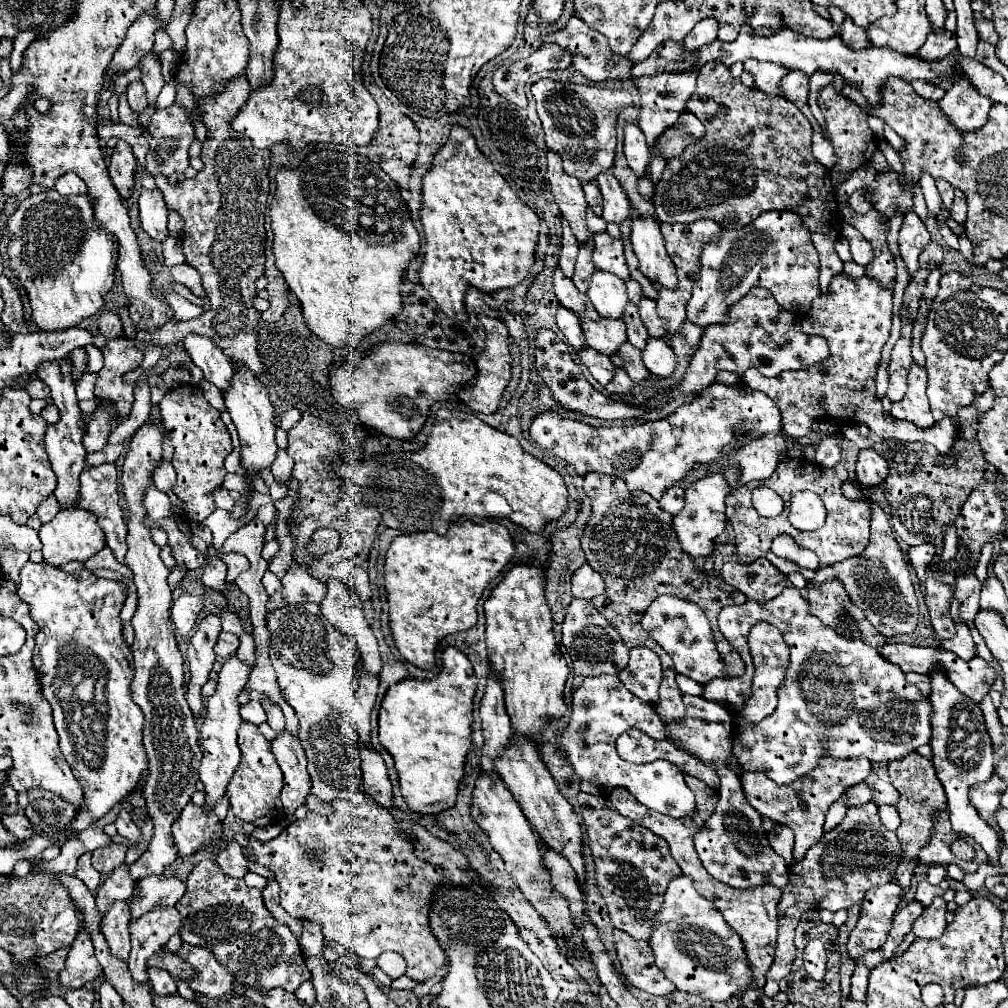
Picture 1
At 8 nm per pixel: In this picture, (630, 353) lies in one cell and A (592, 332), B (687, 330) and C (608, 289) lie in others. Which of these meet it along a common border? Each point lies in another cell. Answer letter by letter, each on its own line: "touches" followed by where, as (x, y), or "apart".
A: touches (619, 345)
B: apart
C: apart

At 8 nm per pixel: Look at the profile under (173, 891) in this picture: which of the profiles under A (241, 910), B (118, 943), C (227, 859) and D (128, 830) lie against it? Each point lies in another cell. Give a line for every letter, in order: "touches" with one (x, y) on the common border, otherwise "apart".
A: touches (183, 893)
B: touches (127, 910)
C: apart
D: apart

